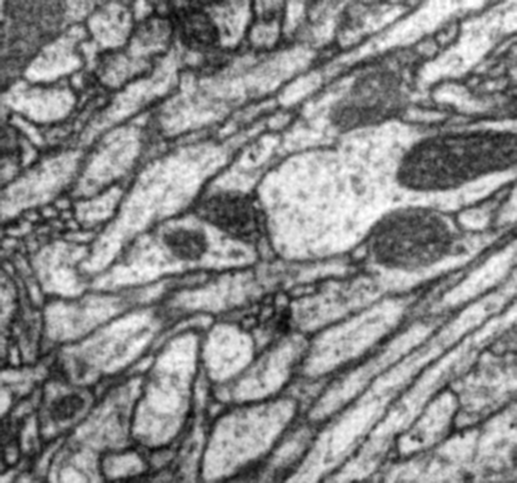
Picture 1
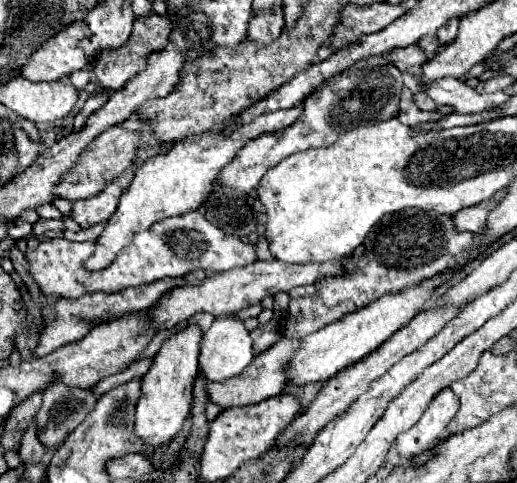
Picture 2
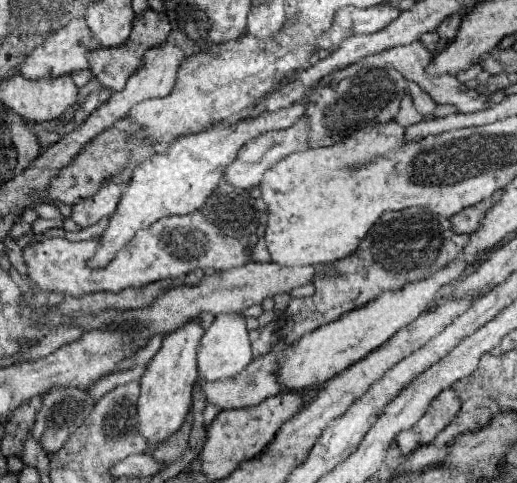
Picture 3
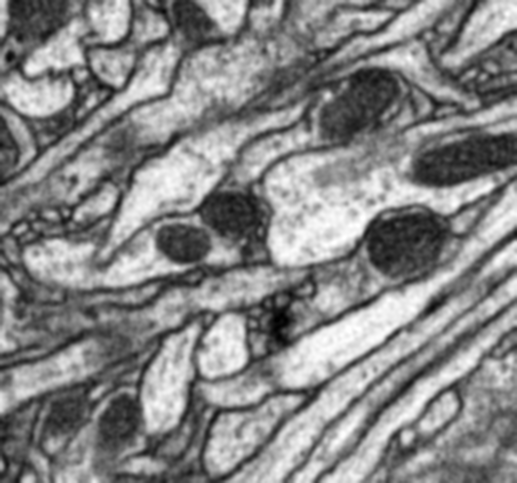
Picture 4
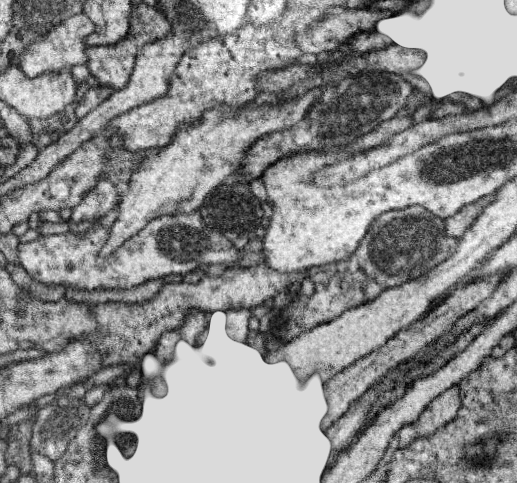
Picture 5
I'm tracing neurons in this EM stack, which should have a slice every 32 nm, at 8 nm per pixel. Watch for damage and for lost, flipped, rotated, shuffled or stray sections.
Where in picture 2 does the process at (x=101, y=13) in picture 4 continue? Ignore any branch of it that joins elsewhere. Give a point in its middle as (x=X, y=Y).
(x=111, y=24)

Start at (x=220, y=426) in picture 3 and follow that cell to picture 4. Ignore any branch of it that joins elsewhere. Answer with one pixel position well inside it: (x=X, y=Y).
(x=235, y=436)

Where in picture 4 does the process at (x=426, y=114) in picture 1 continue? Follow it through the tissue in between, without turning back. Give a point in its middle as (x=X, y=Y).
(x=407, y=117)

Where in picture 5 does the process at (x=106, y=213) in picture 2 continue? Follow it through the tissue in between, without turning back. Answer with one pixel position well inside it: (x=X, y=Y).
(x=99, y=202)

